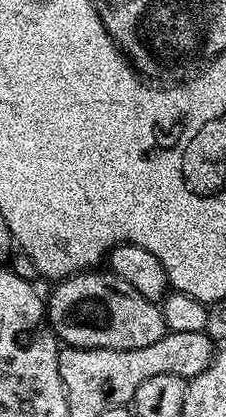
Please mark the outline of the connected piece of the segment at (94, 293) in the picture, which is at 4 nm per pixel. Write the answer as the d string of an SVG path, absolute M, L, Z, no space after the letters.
M111 270L81 271L53 287L52 296L46 299L46 322L61 344L115 351L146 349L166 333L163 310Z

